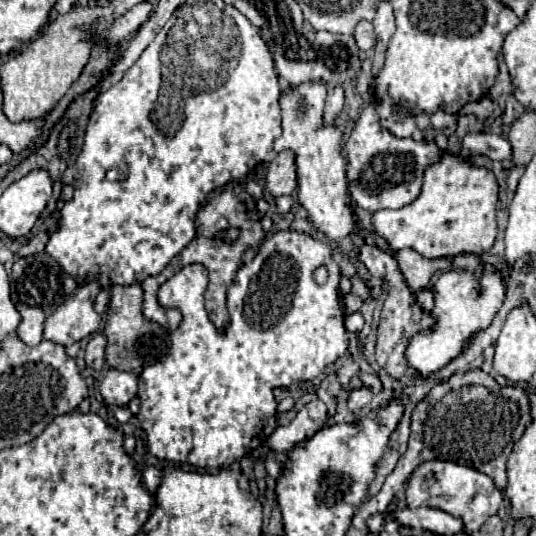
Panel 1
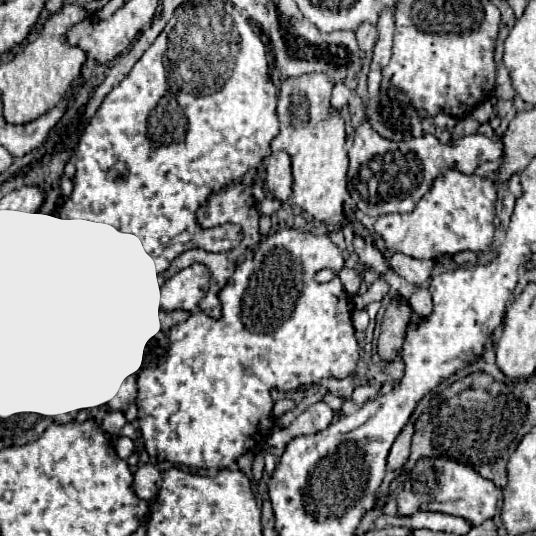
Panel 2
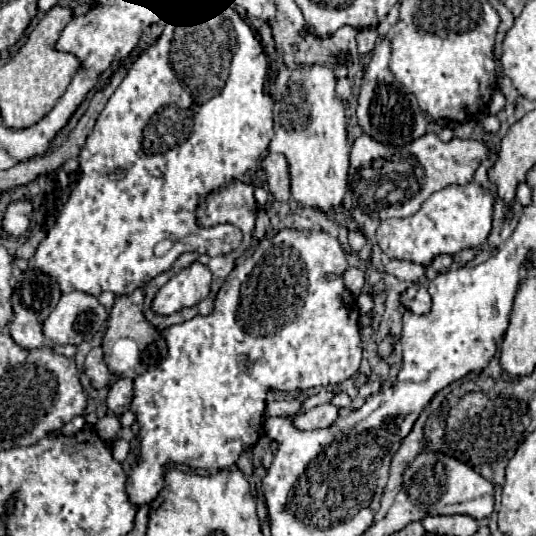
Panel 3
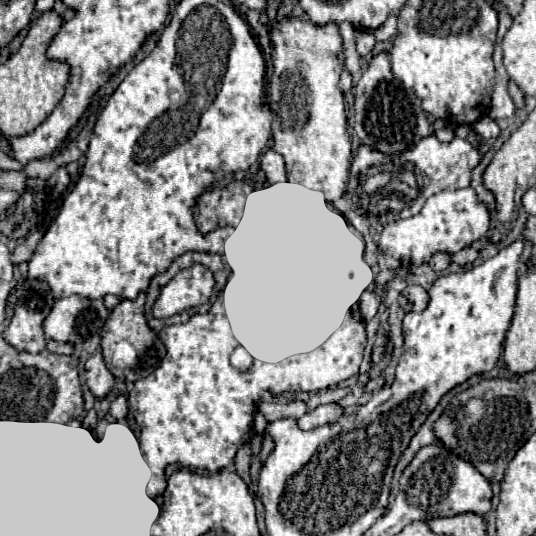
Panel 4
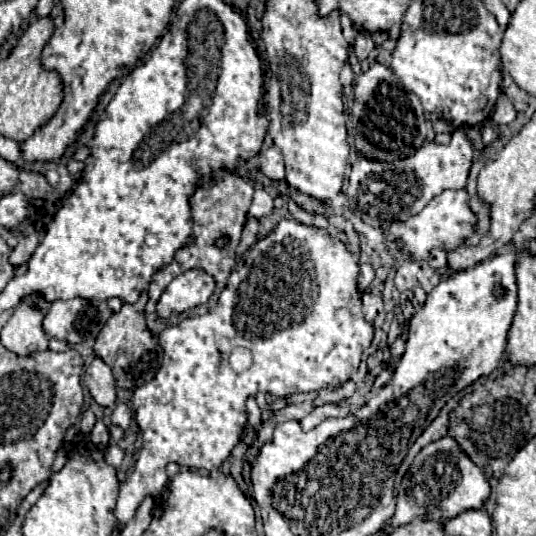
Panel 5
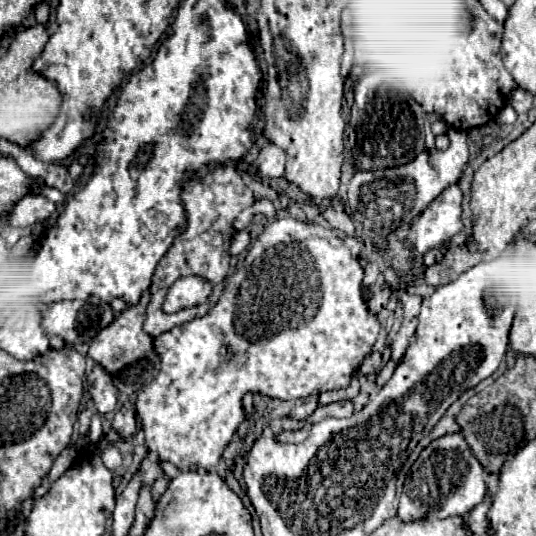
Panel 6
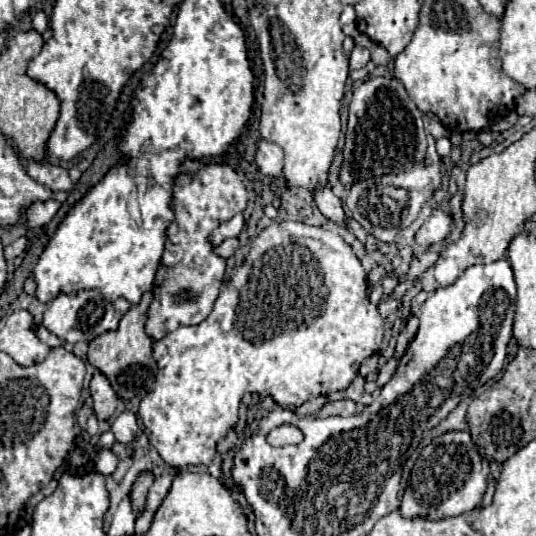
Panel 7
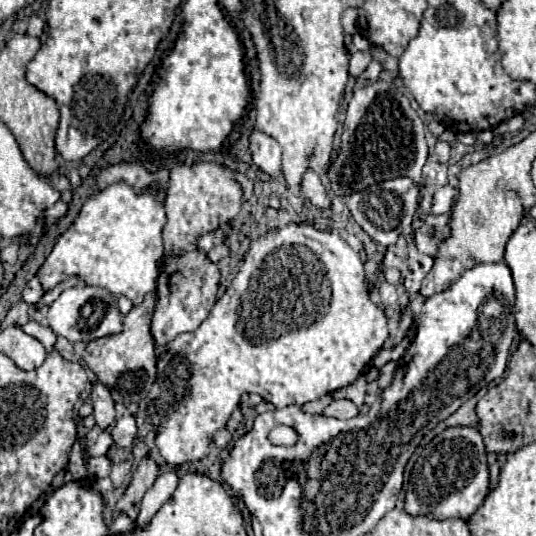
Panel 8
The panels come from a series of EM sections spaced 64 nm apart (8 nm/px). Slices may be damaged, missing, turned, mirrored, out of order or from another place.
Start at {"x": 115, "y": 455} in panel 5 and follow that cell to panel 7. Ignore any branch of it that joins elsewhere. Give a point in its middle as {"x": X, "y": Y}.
{"x": 105, "y": 463}

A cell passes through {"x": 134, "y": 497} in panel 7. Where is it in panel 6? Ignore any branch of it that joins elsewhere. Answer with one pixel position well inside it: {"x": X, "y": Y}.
{"x": 145, "y": 510}

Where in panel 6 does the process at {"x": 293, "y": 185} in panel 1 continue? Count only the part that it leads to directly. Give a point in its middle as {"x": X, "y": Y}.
{"x": 271, "y": 158}

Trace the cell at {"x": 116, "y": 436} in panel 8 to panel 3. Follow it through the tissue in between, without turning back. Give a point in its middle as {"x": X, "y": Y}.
{"x": 121, "y": 395}

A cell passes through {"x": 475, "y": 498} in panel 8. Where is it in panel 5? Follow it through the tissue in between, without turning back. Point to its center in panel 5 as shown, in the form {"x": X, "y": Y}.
{"x": 442, "y": 482}

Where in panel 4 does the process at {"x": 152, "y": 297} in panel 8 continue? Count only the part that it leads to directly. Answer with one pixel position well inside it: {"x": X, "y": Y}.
{"x": 127, "y": 322}

